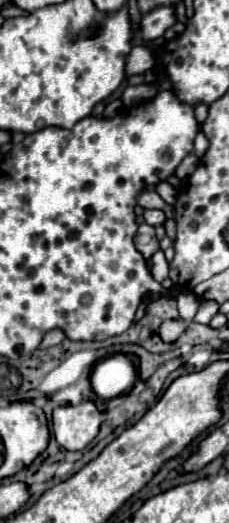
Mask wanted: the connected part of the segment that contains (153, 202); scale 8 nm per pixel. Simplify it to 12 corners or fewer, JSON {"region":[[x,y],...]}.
{"region":[[154,190],[142,192],[138,204],[146,208],[156,208],[170,214],[172,206],[168,206]]}

